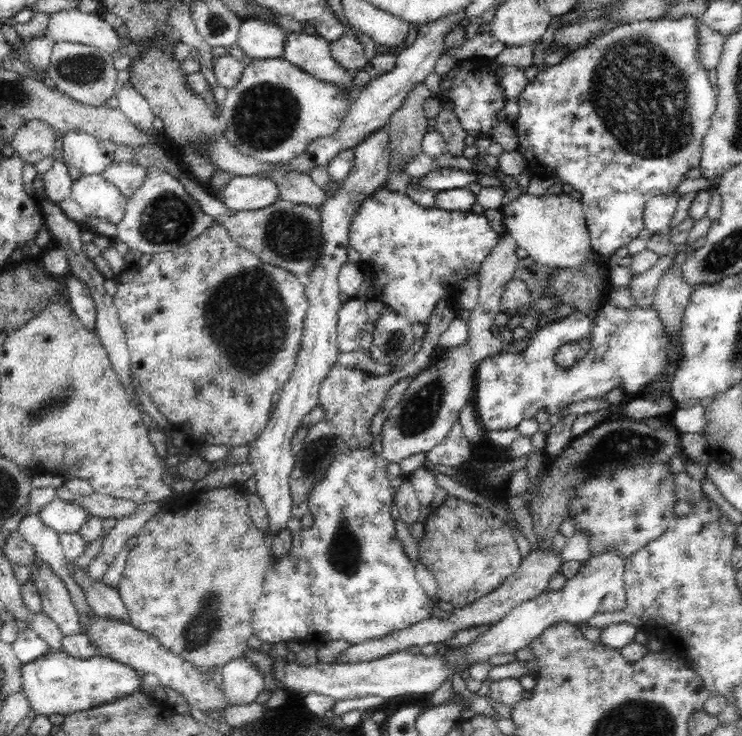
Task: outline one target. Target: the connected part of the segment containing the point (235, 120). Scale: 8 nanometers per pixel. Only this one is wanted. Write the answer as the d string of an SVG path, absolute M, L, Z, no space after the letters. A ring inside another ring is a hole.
M284 58L253 59L242 71L240 80L227 90L224 102L221 104L219 120L226 127L225 135L232 145L242 154L265 163L277 164L298 158L304 154L308 144L338 132L348 108L356 100L362 88L353 86L351 91L344 91L338 85L326 83L309 75Z

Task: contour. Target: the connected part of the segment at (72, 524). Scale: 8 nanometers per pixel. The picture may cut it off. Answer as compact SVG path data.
M56 496L38 514L42 522L60 533L78 533L91 514L80 505Z

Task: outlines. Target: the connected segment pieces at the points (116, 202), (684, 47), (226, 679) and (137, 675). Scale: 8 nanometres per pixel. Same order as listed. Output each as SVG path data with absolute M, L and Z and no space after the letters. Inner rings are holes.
M80 175L71 188L71 199L84 209L88 218L106 219L117 225L124 216L127 199L118 187L102 175Z
M664 16L656 20L632 20L630 24L620 24L604 35L596 37L586 46L578 47L564 55L560 64L544 66L538 71L532 82L529 82L517 98L518 116L513 118L518 144L515 148L526 159L526 170L532 175L556 176L562 182L570 184L582 194L582 208L588 223L590 244L592 248L605 257L609 257L617 248L626 247L631 240L640 234L644 226L644 208L646 203L656 196L672 196L684 180L686 172L700 167L703 140L710 128L711 118L716 108L717 92L709 79L708 70L704 69L700 59L697 30L700 18L691 16L678 19L667 19Z
M244 657L236 658L221 667L223 682L220 689L233 705L250 704L264 690L263 674Z
M49 651L48 654L23 664L21 690L30 703L30 710L36 714L61 714L87 711L102 704L111 703L132 692L139 692L144 673L136 671L110 657L90 656L76 658L62 651Z

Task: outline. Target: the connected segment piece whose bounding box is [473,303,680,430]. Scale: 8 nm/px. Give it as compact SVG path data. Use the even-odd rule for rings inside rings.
M606 303L596 318L589 318L578 311L566 318L554 322L554 324L542 328L534 334L530 342L518 354L498 353L484 359L475 372L474 402L476 402L476 416L480 418L482 426L487 430L510 430L516 428L522 420L534 418L541 410L548 414L560 414L568 406L577 404L585 399L604 397L614 388L621 388L624 394L639 395L645 384L654 380L660 373L666 372L668 367L676 370L679 361L680 338L668 339L664 333L664 324L656 309L634 308L618 309L616 306ZM583 339L590 340L590 348L582 360L570 366L562 368L553 360L560 346Z

